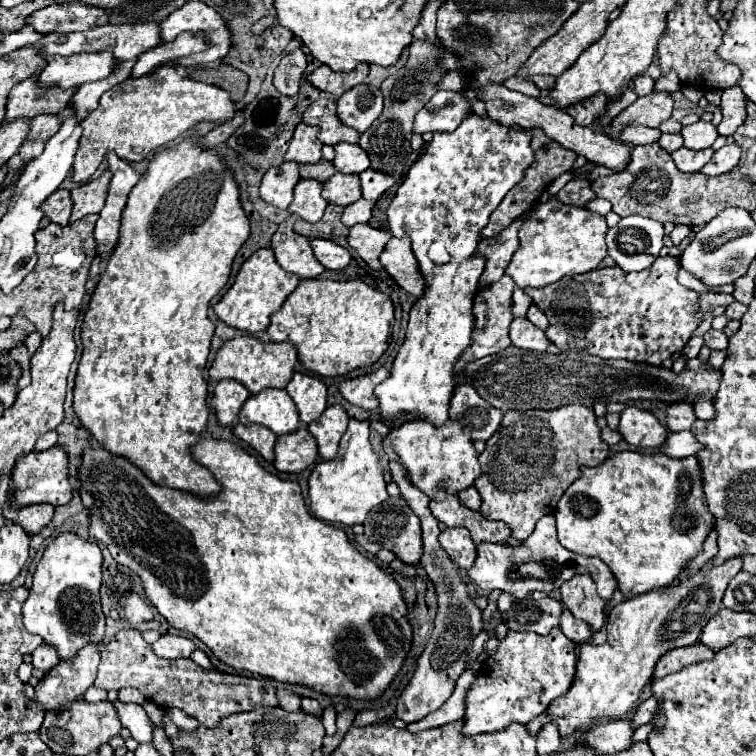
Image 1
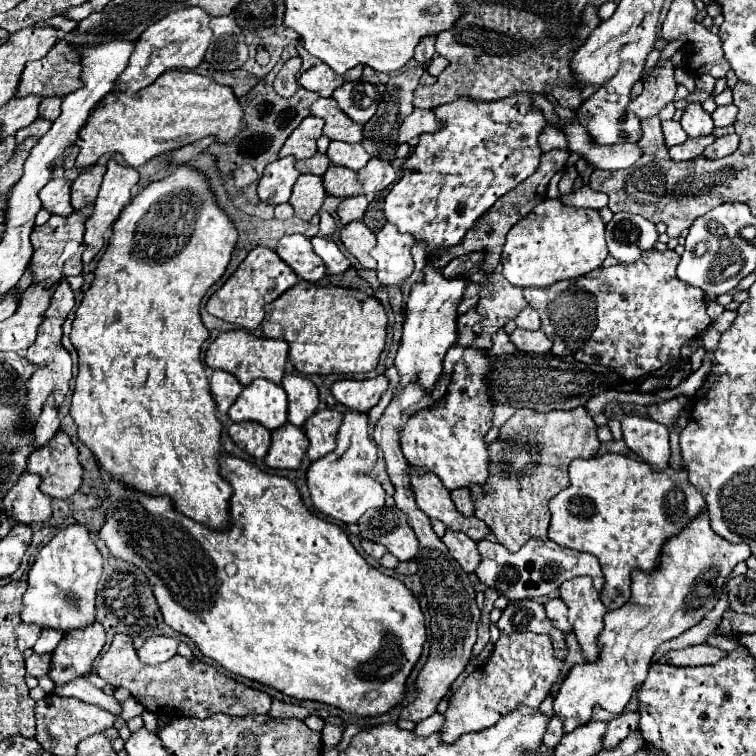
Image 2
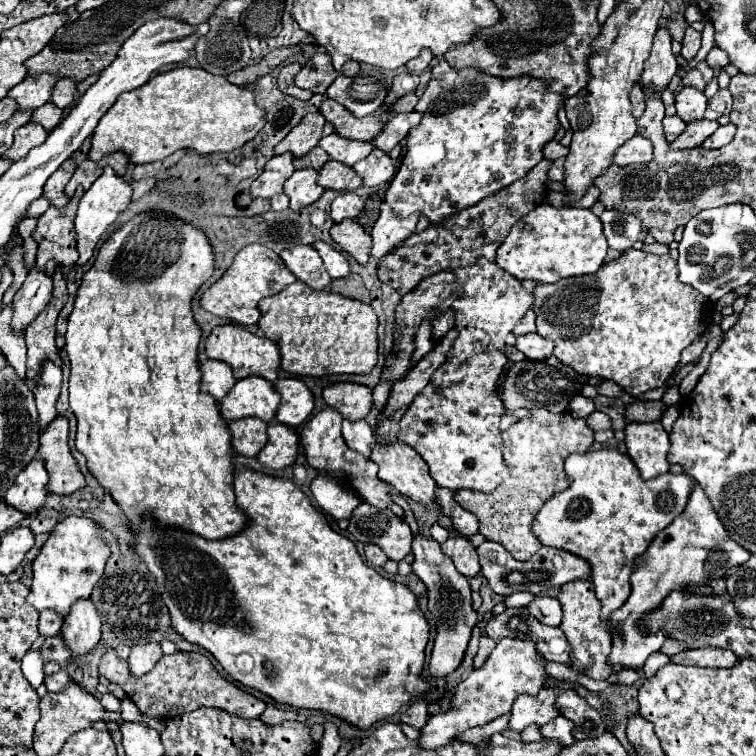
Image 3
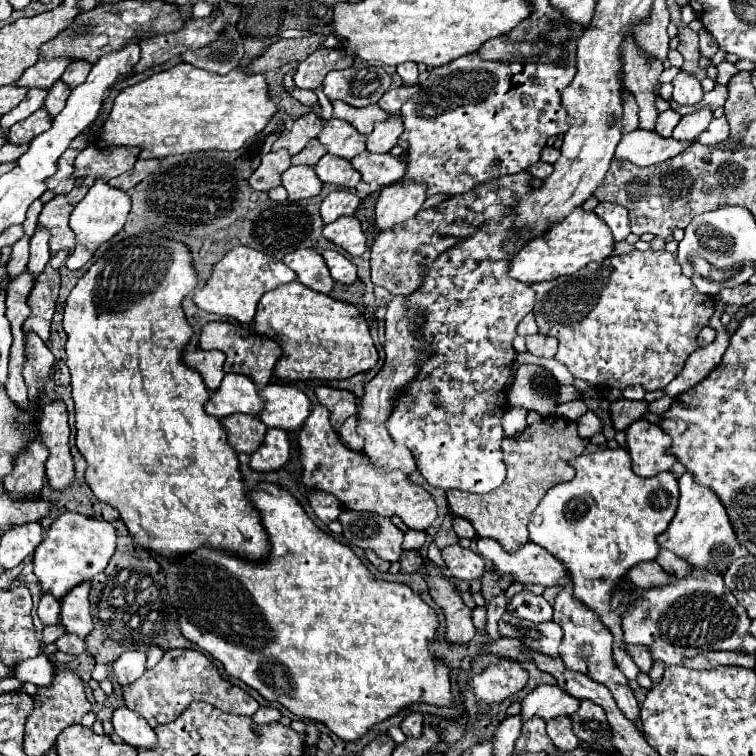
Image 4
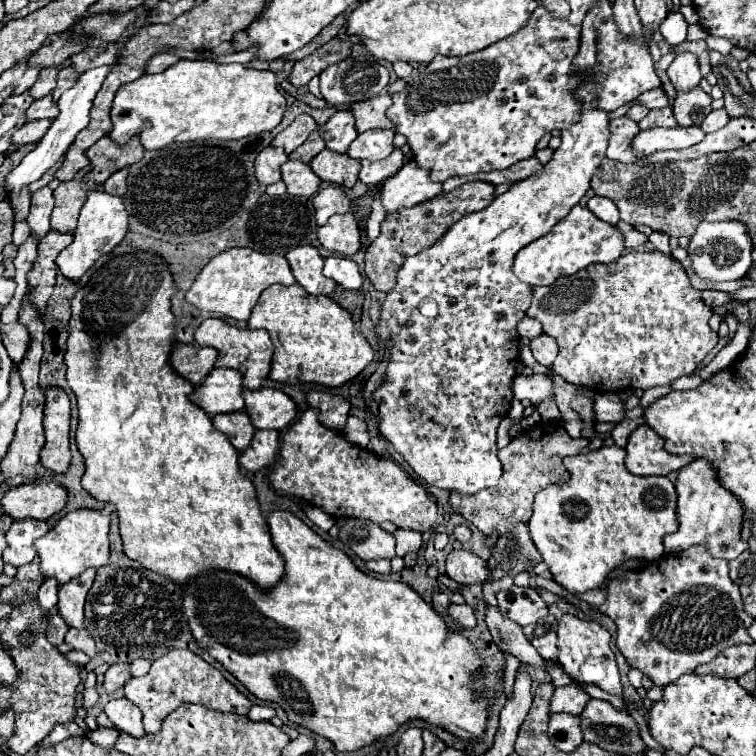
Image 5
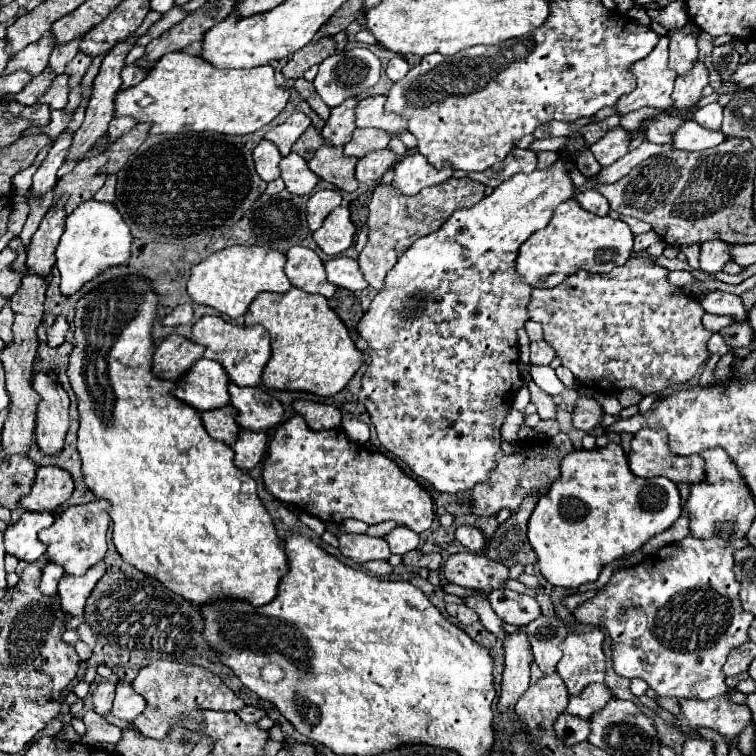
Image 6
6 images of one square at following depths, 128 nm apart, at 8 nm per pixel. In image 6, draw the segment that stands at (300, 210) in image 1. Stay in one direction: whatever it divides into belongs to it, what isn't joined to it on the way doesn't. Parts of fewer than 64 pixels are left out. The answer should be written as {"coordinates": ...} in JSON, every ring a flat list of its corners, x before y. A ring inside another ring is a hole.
{"coordinates":[[290,152,280,160,280,170,286,190,292,194,310,194,320,180,296,152]]}

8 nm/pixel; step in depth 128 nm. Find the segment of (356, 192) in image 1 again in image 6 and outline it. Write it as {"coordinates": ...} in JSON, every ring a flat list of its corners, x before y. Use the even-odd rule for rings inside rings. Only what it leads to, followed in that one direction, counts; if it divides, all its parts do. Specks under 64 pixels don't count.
{"coordinates":[[322,144,314,152,314,158,308,162,308,166,318,178,334,184,338,190,354,192,358,188,358,180,354,176,356,162,356,158,344,154,342,146]]}

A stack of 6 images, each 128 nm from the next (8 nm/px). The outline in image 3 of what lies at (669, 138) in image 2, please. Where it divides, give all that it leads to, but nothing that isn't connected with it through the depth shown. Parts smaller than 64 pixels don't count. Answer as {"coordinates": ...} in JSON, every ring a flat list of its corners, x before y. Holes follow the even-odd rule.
{"coordinates":[[666,116,664,118,664,134,666,134,666,138,676,138,682,130,684,130,684,120,680,120,680,116]]}

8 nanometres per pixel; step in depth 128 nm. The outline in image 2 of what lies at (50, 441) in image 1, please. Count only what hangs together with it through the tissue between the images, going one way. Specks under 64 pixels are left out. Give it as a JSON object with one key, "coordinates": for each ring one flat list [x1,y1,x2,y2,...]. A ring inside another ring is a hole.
{"coordinates":[[50,396,44,406,42,406,42,414,36,420,34,426,34,434,36,434,36,448,44,446,60,428,60,420,58,420,58,408,56,408,56,400]]}

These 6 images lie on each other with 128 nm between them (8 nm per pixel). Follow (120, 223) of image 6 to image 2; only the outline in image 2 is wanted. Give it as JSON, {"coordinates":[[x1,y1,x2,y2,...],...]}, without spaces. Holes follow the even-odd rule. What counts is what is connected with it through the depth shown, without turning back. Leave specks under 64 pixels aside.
{"coordinates":[[110,160,110,162,108,162,108,170,106,170,104,180,102,180,102,184,100,184,100,192,98,192,98,196,96,196,92,214,88,216,88,220,86,220,86,224,84,224,84,226,86,226,86,232,84,232,86,250,82,252,82,262,84,262,84,264,88,264,88,262,102,250,102,246,106,244,106,238,108,238,108,234,110,234,110,228,112,228,114,220,118,218,120,210,132,200,132,188,138,184,138,178,140,178,140,176,138,176,136,168,132,168,132,166,122,166,122,164,118,164,116,160]]}

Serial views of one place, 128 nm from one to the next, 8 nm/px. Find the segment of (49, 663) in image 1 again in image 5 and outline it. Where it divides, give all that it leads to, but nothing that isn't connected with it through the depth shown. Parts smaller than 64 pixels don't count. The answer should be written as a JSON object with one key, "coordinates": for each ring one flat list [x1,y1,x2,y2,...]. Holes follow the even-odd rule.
{"coordinates":[[46,578,38,590,38,604,44,610,52,610,58,604,58,582,56,578]]}

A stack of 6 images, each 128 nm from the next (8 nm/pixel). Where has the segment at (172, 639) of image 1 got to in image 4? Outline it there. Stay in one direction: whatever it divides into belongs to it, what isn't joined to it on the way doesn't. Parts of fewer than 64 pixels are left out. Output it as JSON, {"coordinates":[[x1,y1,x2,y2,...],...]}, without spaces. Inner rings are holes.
{"coordinates":[[124,652,116,662,114,662,114,678,120,686,132,684,138,680,144,670,146,670,146,654,144,652]]}

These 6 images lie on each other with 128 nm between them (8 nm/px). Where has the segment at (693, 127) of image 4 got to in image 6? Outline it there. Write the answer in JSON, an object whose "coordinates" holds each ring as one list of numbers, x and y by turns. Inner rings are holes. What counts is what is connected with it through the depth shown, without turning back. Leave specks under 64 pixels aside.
{"coordinates":[[696,60,692,70,688,74,676,76,674,84,674,108,690,108,694,102,700,100,702,88,710,84,708,80,708,68,704,66,702,60]]}

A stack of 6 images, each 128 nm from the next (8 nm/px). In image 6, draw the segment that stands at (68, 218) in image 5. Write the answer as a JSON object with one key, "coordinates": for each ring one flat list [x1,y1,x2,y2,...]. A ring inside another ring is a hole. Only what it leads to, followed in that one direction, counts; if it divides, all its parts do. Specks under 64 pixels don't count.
{"coordinates":[[106,154,80,160,72,172,68,172,56,182,54,202,66,196,68,202,64,204,64,208,70,214,80,202,90,200,106,180,106,174,100,174,100,168,106,164,106,160]]}

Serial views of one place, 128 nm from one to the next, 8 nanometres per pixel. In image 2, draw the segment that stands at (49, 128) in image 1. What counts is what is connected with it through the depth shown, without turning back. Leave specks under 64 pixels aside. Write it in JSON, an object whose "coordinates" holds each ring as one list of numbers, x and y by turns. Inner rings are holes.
{"coordinates":[[60,96,44,98,42,104,40,104,40,116,48,118,48,120,56,120,56,116,60,114,60,104,62,104]]}

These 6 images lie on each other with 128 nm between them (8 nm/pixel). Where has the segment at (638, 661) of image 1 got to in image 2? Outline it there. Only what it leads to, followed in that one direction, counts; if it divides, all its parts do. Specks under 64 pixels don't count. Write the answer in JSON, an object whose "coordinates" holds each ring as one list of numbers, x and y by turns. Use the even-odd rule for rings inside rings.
{"coordinates":[[702,510,686,528,682,528,676,536,668,538,660,550,660,562,652,572,632,572,632,596,630,600,618,608,610,610,604,616,604,628,600,632,600,642,602,642,602,652,598,656,598,662,594,664,576,664,566,680,562,682,558,696,554,696,554,714,564,720,564,732,572,732,574,728,588,724,592,708,596,700,600,700,600,694,632,694,636,686,640,686,646,680,648,668,650,668,650,658,656,652,656,648,688,628,696,626,718,602,722,584,726,582,728,574,738,562,744,562,750,556,748,544,732,544,724,538,720,538,712,528,708,520,708,512]]}

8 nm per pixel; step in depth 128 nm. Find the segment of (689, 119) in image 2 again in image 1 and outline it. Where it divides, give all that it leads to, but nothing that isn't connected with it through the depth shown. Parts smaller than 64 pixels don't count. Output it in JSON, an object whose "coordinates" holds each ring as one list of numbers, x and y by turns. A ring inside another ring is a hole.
{"coordinates":[[698,120,690,126,682,126,682,136,684,136,684,146,688,146,692,150,700,150,700,148,710,148,714,144,718,132,712,122]]}

